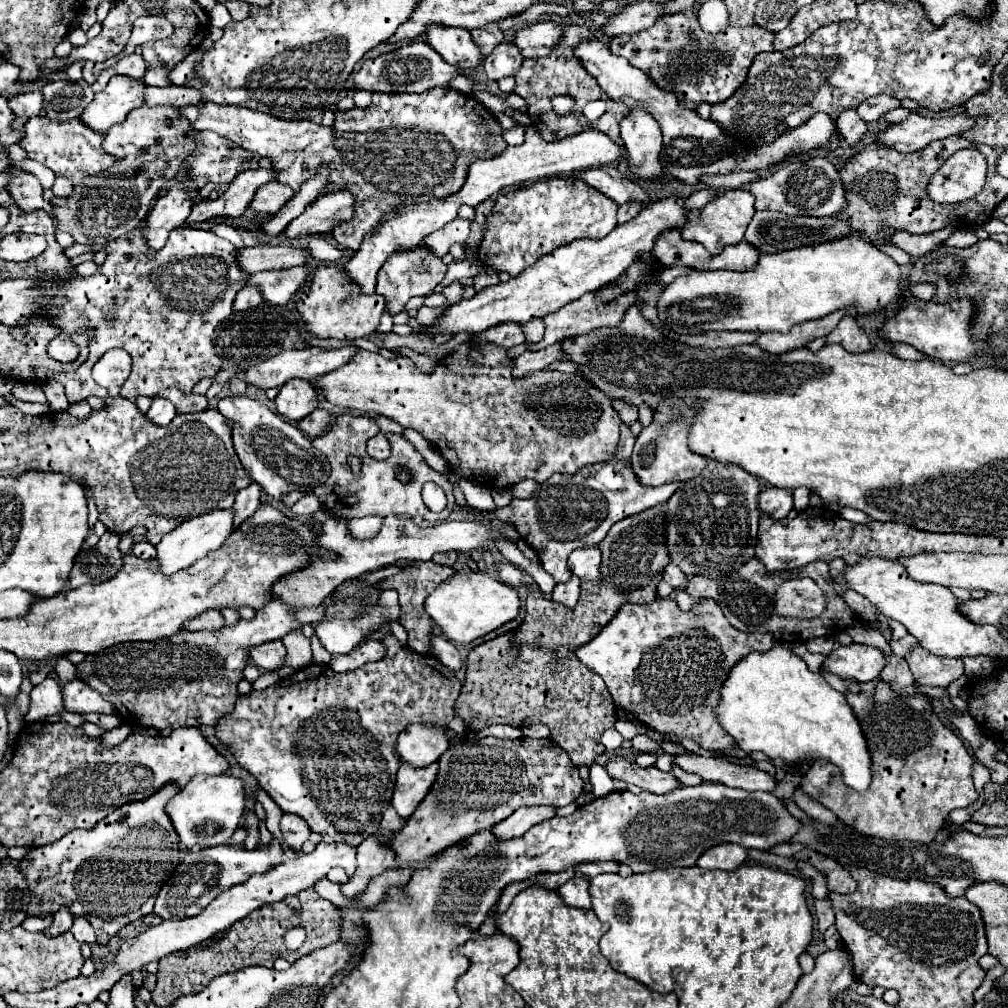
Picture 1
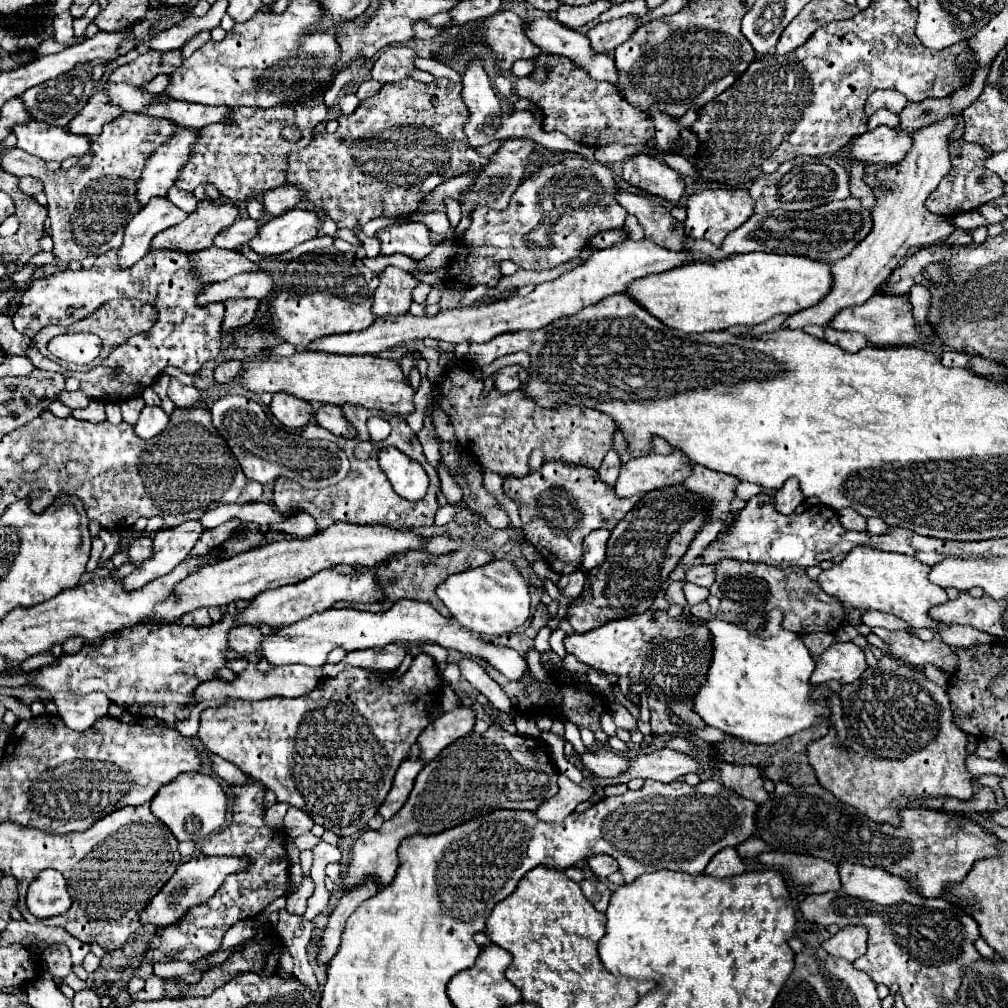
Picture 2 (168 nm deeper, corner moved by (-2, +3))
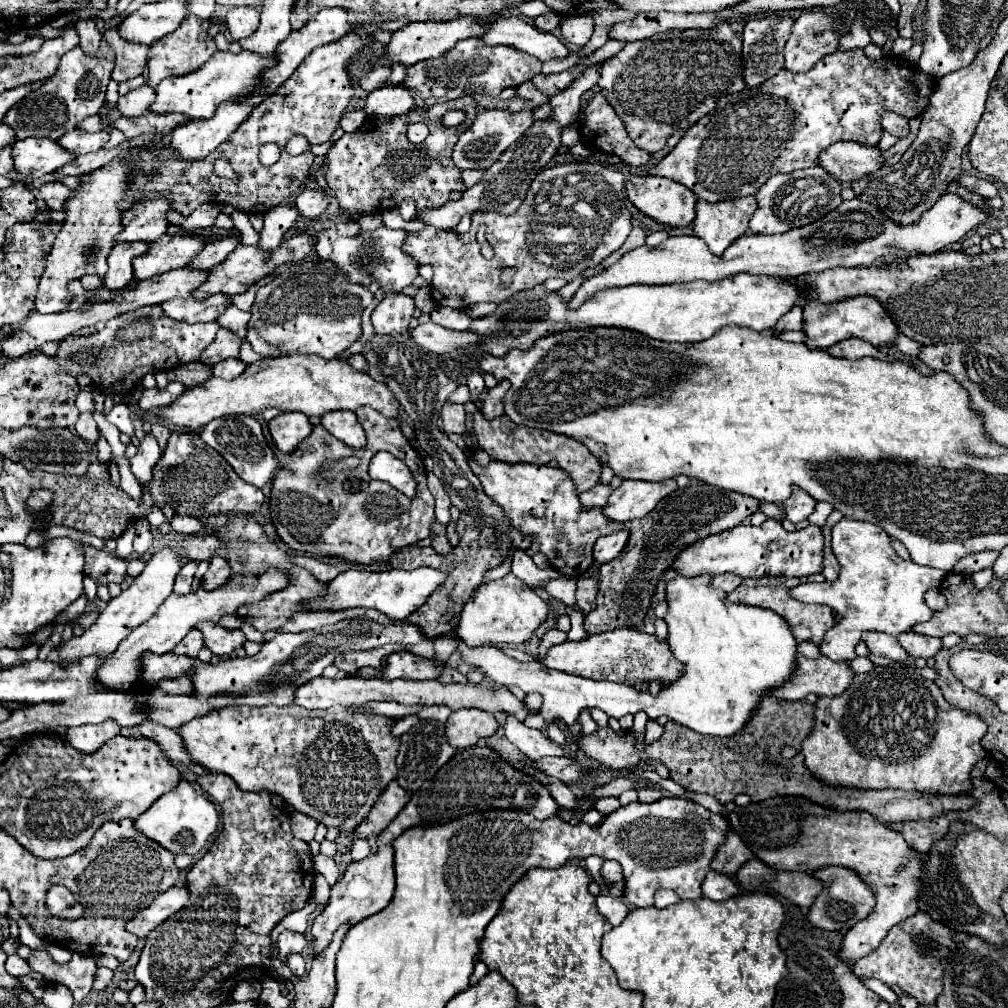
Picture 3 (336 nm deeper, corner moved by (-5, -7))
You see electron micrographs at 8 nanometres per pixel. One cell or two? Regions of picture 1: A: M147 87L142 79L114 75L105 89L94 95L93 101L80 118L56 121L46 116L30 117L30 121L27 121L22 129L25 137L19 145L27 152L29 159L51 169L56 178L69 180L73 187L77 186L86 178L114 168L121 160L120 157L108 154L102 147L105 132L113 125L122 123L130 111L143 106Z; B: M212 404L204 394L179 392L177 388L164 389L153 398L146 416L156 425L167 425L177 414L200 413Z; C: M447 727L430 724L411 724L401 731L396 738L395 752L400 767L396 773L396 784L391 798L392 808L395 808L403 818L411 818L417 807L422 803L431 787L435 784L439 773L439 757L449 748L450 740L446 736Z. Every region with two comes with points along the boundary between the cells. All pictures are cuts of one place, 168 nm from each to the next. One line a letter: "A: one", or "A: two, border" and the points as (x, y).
A: two, border (80, 117), (88, 126), (101, 130), (104, 133)
B: two, border (158, 396), (163, 396), (169, 400), (179, 413)
C: two, border (437, 762), (421, 767), (412, 767), (406, 763), (400, 764)

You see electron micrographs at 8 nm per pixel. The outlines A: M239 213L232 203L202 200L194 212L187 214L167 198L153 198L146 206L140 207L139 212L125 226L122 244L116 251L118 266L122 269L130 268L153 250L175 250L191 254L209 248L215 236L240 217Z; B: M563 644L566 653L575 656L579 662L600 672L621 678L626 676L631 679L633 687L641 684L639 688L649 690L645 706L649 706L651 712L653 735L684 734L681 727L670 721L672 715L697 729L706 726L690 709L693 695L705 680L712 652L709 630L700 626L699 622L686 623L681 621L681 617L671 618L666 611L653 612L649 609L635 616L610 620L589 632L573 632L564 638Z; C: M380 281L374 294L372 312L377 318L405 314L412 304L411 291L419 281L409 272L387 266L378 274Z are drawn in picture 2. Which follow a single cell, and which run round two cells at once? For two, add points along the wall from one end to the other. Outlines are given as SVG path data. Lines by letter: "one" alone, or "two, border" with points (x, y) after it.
A: two, border (188, 214), (185, 219), (163, 229), (149, 243), (150, 250)
B: one
C: one

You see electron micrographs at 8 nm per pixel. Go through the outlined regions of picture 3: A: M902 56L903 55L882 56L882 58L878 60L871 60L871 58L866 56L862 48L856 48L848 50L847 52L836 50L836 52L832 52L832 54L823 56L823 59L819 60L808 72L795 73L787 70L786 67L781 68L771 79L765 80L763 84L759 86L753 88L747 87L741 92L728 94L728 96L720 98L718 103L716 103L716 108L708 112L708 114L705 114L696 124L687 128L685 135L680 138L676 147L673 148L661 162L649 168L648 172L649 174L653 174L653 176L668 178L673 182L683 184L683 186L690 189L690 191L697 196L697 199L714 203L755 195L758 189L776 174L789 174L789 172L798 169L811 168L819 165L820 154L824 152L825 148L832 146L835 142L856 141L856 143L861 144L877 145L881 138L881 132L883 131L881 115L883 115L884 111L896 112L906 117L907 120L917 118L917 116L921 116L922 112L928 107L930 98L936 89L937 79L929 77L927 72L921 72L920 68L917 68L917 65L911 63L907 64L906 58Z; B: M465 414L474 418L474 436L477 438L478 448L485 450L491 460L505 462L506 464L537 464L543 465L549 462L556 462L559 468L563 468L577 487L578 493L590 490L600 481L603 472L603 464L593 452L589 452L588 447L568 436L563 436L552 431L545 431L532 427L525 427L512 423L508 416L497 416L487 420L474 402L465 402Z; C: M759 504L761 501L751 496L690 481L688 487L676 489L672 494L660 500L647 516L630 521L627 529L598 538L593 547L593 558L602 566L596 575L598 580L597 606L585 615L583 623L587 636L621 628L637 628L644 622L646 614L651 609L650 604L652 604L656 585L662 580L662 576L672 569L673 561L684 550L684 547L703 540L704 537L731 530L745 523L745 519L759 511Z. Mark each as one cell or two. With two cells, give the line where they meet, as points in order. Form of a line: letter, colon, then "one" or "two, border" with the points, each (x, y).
A: one
B: one
C: two, border (628, 528), (628, 537), (622, 550), (611, 560), (601, 564)

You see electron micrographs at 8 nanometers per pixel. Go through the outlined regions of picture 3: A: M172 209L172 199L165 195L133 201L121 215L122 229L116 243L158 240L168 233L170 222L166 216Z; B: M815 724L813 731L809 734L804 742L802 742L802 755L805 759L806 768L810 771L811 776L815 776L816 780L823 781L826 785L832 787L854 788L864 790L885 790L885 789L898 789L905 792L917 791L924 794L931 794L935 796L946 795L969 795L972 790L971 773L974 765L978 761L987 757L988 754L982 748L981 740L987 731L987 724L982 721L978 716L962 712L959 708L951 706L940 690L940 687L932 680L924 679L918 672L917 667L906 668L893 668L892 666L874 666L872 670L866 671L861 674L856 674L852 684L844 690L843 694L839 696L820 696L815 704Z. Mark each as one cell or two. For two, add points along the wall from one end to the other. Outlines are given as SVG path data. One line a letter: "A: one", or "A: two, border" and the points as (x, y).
A: one
B: one

